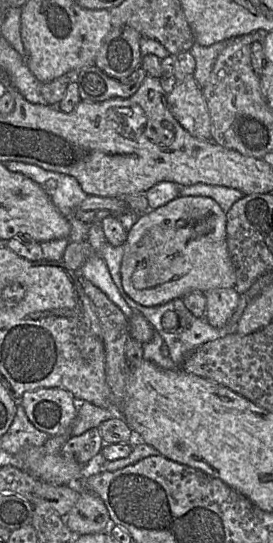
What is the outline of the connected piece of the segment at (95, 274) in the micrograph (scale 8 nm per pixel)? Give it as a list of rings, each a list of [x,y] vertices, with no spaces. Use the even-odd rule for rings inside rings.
[[[96,253],[90,255],[85,264],[80,268],[81,275],[99,288],[127,318],[134,310],[126,303],[118,288],[112,280],[108,266],[104,259]]]

